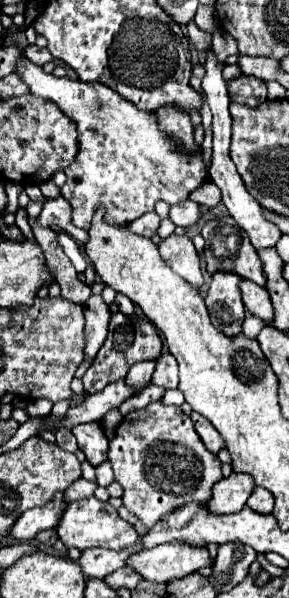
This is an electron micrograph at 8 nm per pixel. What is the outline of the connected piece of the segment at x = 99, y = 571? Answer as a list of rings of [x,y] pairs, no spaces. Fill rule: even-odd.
[[[138,542],[138,548],[126,548],[126,552],[110,552],[104,548],[90,548],[86,552],[82,552],[78,564],[82,566],[82,574],[86,578],[104,578],[108,574],[112,574],[114,570],[124,566],[126,556],[130,556],[130,552],[140,552],[142,550],[142,542]]]

